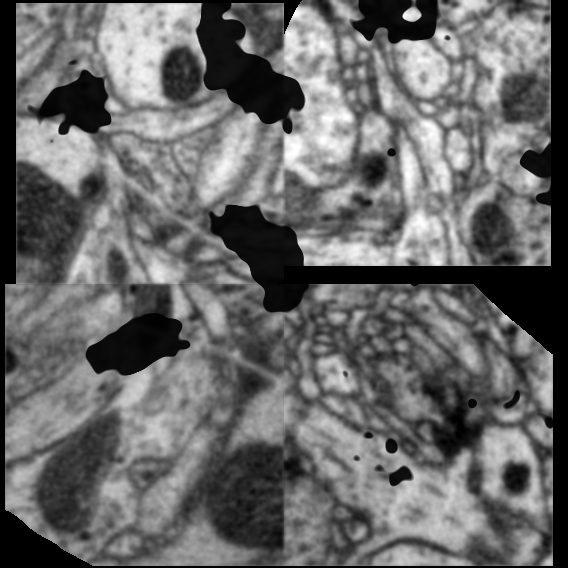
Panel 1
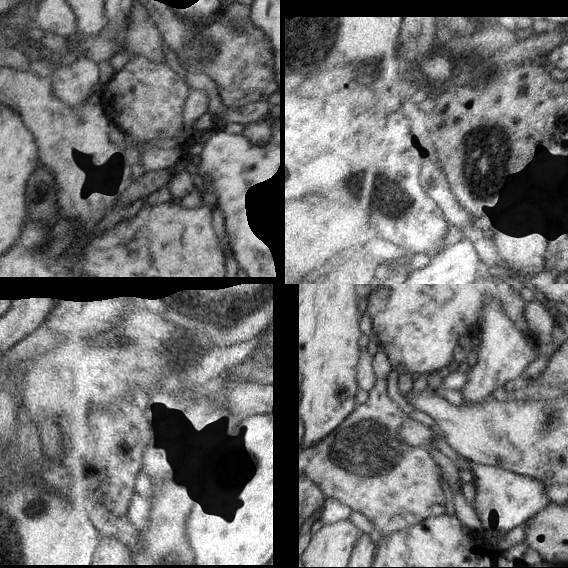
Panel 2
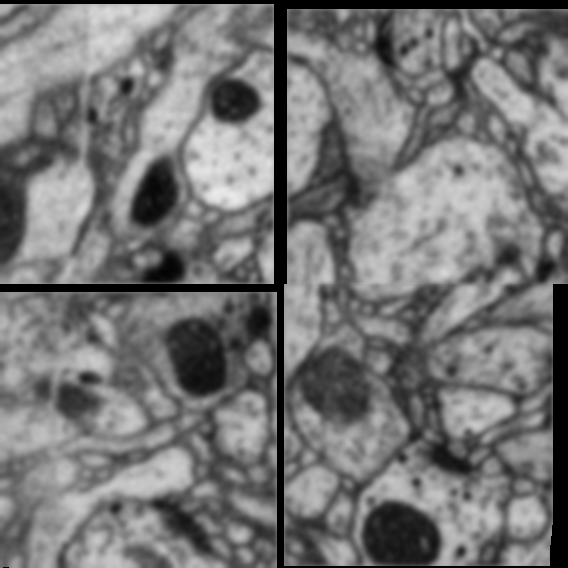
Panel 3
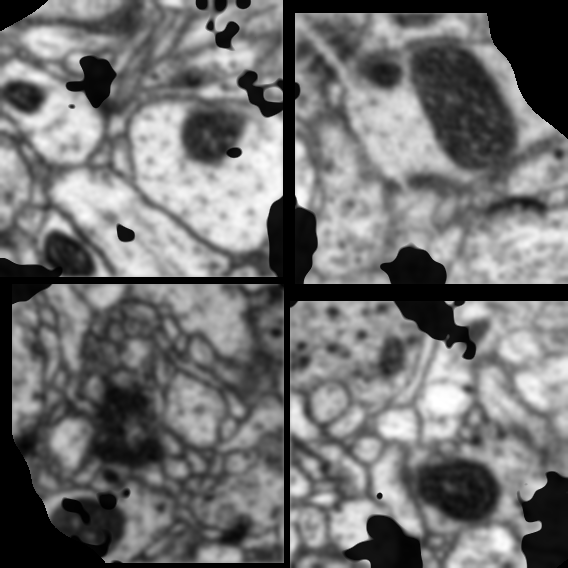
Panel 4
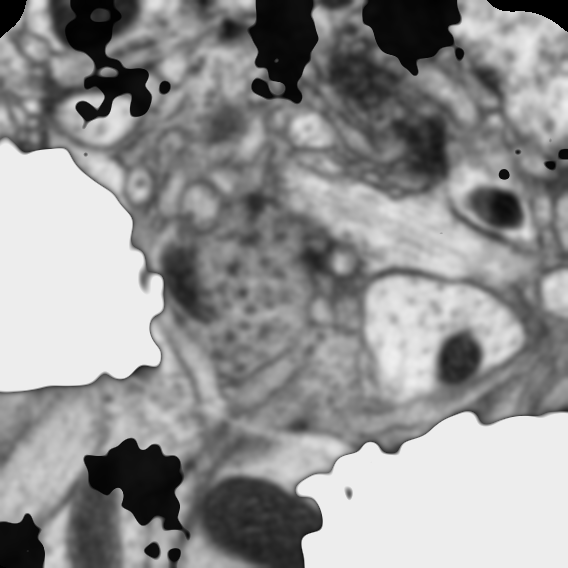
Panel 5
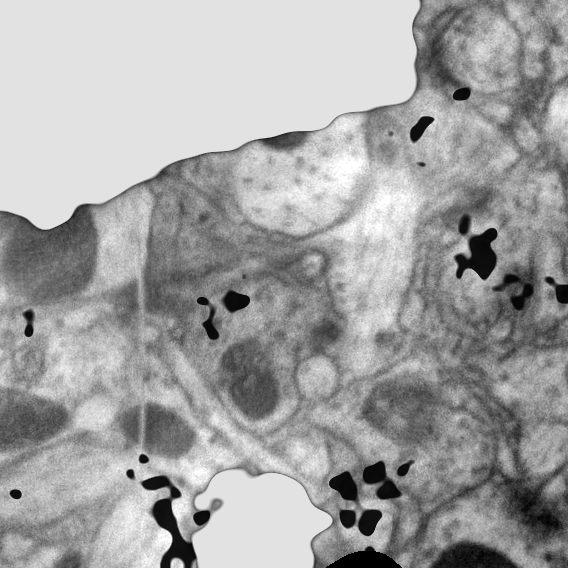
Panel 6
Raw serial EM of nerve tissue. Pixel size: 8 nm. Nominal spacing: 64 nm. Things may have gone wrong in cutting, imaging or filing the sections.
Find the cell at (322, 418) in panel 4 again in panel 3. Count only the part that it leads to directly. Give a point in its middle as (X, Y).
(261, 357)

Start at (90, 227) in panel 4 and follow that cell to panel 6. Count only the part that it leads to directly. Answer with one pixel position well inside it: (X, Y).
(372, 250)

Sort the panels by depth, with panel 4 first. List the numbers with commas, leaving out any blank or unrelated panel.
4, 5, 1, 6, 2, 3

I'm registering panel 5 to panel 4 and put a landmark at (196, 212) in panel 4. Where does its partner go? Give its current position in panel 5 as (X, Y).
(431, 294)

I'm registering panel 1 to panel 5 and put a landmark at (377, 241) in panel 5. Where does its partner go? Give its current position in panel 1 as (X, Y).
(398, 512)

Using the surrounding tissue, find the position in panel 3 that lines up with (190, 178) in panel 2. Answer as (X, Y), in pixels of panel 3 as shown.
(468, 112)

